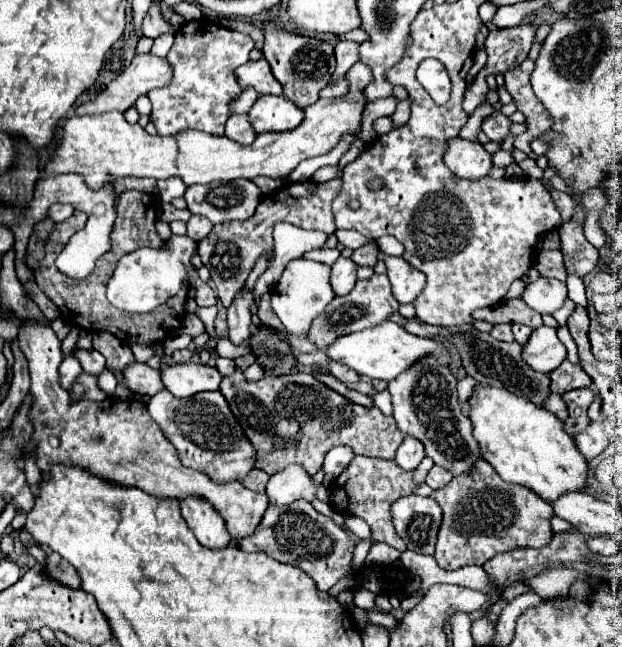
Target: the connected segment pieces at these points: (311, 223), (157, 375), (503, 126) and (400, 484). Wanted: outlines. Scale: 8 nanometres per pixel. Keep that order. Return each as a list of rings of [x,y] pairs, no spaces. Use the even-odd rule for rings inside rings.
[[[333,179],[327,183],[295,183],[295,195],[291,193],[291,187],[281,187],[277,193],[271,195],[271,199],[263,199],[257,205],[255,215],[249,221],[243,223],[221,223],[215,225],[209,237],[199,241],[199,257],[203,259],[203,265],[209,267],[211,279],[217,287],[217,295],[225,307],[233,301],[235,293],[245,285],[249,271],[253,269],[257,257],[263,251],[273,249],[273,227],[279,221],[293,223],[303,229],[317,229],[323,233],[333,233],[335,231],[335,219],[331,211],[331,203],[341,193],[341,179]]]
[[[133,363],[123,371],[127,387],[141,395],[155,395],[165,389],[161,381],[161,369],[153,369],[147,363]]]
[[[493,113],[489,119],[483,121],[483,133],[491,141],[503,141],[509,133],[509,127],[511,127],[511,121],[503,113]]]
[[[357,455],[351,465],[337,477],[337,487],[343,489],[345,497],[347,497],[347,505],[345,511],[349,515],[361,517],[373,533],[373,541],[381,541],[387,543],[391,547],[395,547],[397,551],[407,551],[403,539],[395,533],[393,529],[393,517],[391,517],[391,505],[393,501],[411,495],[417,491],[417,483],[413,481],[413,471],[405,471],[401,469],[395,461],[383,461],[383,459],[373,459],[373,457],[363,457]]]

